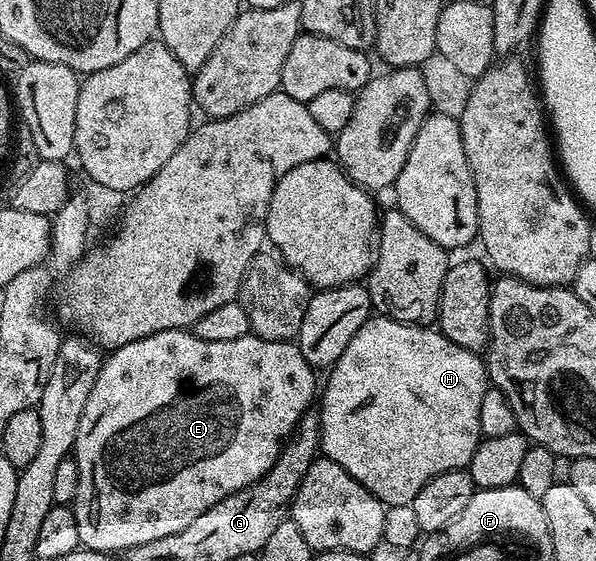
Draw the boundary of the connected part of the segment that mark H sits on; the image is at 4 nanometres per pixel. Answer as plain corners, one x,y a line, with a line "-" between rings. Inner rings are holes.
372,317
365,325
361,325
361,329
357,329
353,341
345,345
345,353
341,353
341,357
330,368
329,374
331,376
328,377
327,384
324,387
322,384
317,408
319,445
322,454
337,465
341,465
341,469
345,469
349,477
365,485
365,489
369,489
369,493
373,493
373,497
377,497
384,505
392,507
411,503
413,497
417,497
417,493
421,493
421,489
433,477
446,471
462,471
470,468
473,453
481,442
481,397
485,397
489,386
484,360
476,352
461,349
461,345
453,345
453,341
446,339
437,329
428,329
426,326
413,323
399,323
386,317

